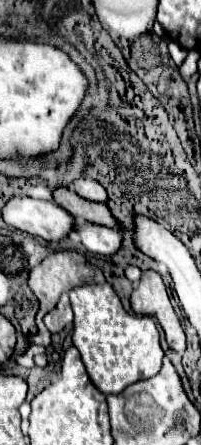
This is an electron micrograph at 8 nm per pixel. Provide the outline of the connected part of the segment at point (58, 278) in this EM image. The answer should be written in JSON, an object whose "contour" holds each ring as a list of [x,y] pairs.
{"contour":[[[73,249],[51,253],[37,267],[33,267],[29,271],[29,287],[33,289],[33,293],[39,299],[39,311],[37,311],[37,329],[39,331],[37,331],[35,337],[31,337],[31,343],[39,343],[43,347],[47,347],[51,343],[51,333],[43,325],[43,317],[57,305],[57,301],[59,301],[59,297],[61,297],[63,291],[71,291],[73,287],[79,287],[79,285],[85,285],[85,283],[103,283],[103,281],[105,281],[103,271],[99,267],[91,265],[83,255],[79,255]]]}

